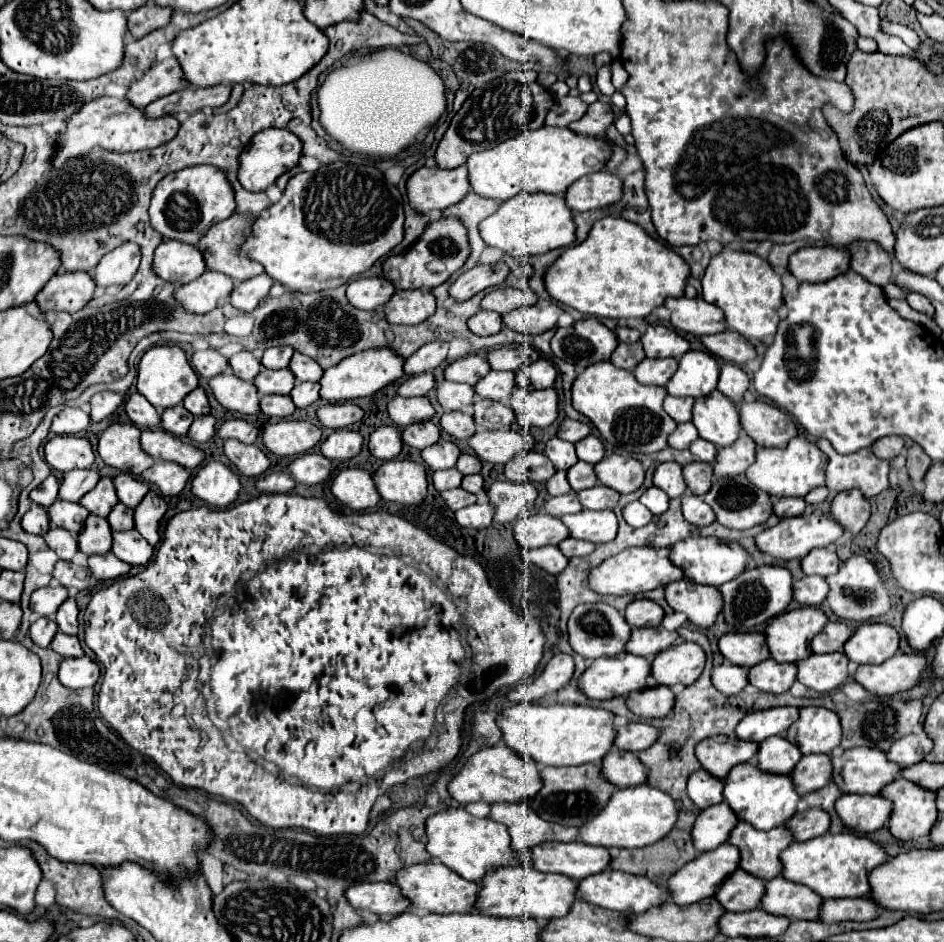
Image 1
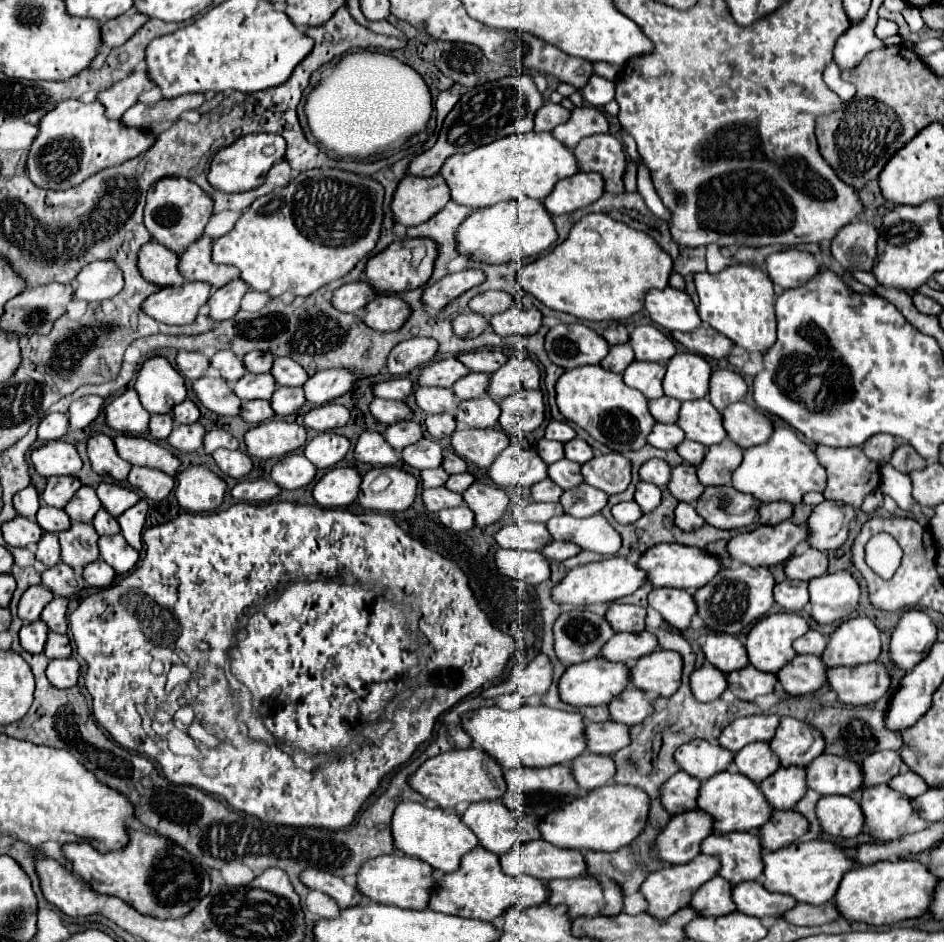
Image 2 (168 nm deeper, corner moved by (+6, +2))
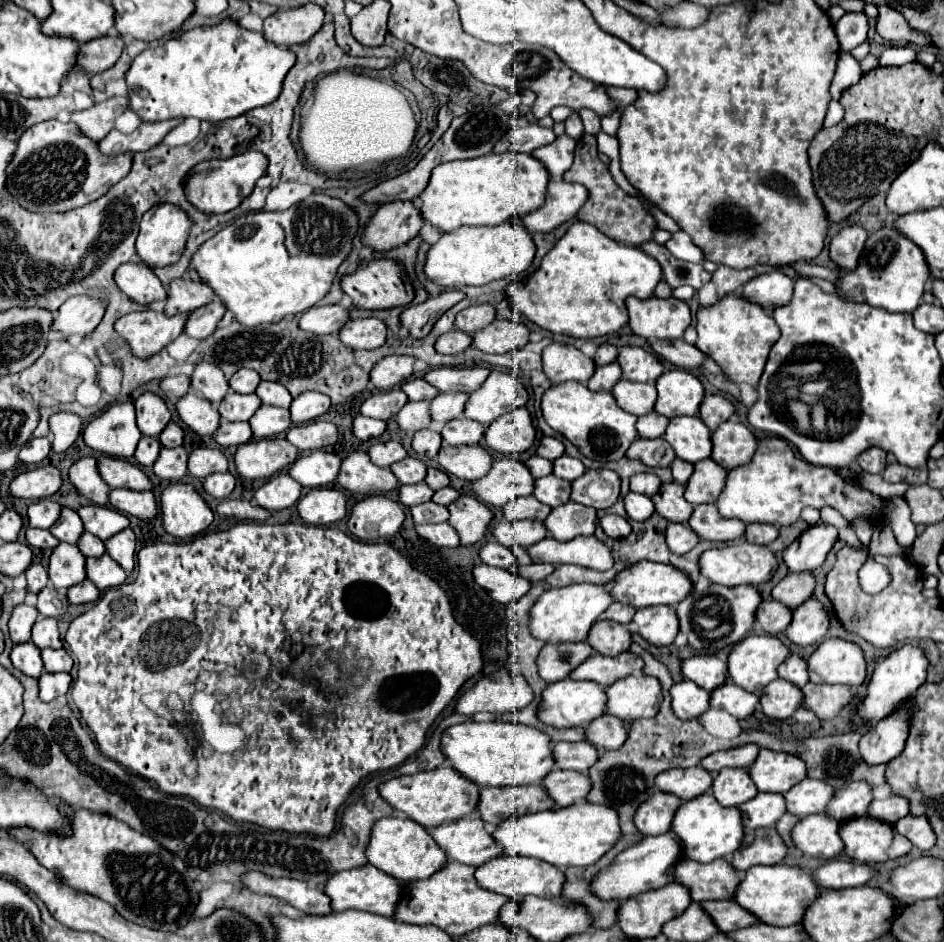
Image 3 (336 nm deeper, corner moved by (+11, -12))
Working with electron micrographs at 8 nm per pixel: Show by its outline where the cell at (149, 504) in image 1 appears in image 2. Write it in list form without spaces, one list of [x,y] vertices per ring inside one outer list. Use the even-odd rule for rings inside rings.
[[[140,500],[136,506],[132,506],[130,510],[126,510],[120,518],[118,524],[126,542],[130,542],[130,546],[134,550],[142,550],[142,530],[144,530],[144,522],[146,522],[146,512],[148,512],[148,504],[144,500]]]

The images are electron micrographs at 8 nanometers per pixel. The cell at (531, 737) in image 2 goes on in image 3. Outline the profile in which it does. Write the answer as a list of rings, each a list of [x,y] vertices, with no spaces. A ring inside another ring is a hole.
[[[463,722],[449,726],[441,734],[441,750],[453,762],[453,768],[479,786],[525,786],[541,784],[553,770],[551,736],[533,726],[511,722]]]

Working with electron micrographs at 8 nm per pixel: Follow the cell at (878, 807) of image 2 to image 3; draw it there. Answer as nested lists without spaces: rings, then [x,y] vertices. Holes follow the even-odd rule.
[[[859,816],[853,820],[847,820],[841,824],[841,840],[845,842],[845,852],[853,860],[863,864],[884,863],[906,855],[913,847],[912,843],[905,837],[897,834],[889,822],[879,822],[871,816]]]

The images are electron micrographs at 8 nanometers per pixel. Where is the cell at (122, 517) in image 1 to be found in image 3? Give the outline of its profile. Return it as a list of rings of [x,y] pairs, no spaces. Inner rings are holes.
[[[85,532],[81,538],[79,538],[79,544],[81,552],[85,556],[101,556],[105,554],[105,542],[103,540],[97,540],[97,536],[93,536],[91,532]]]

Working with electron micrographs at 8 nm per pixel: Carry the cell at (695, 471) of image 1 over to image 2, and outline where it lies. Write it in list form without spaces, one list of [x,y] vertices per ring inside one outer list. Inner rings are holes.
[[[680,464],[672,468],[668,490],[678,502],[688,502],[688,504],[696,502],[704,492],[704,486],[698,482],[698,476],[696,476],[696,466]]]

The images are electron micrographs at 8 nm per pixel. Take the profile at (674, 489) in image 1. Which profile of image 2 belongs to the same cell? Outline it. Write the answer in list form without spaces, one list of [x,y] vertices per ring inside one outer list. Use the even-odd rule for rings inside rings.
[[[652,458],[652,460],[648,460],[648,462],[644,462],[642,464],[642,468],[640,468],[640,478],[644,480],[644,482],[652,482],[652,484],[656,484],[658,488],[666,488],[668,486],[668,482],[670,482],[670,466],[664,462],[664,460],[660,460],[660,458]]]

